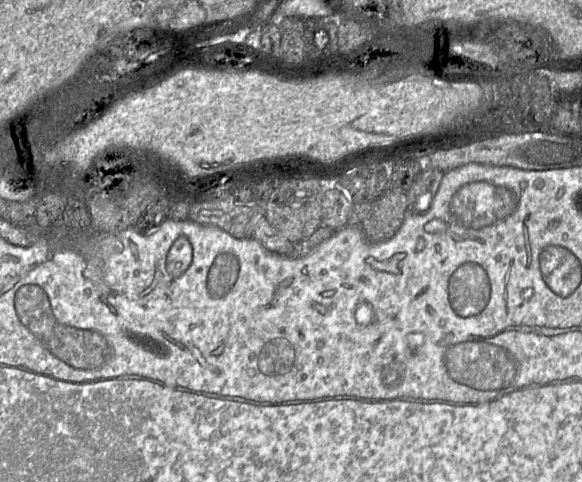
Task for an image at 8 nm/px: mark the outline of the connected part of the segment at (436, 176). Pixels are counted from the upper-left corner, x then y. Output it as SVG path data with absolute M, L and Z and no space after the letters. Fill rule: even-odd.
M425 167L406 192L407 210L416 214L426 213L435 197L444 173L434 167Z

